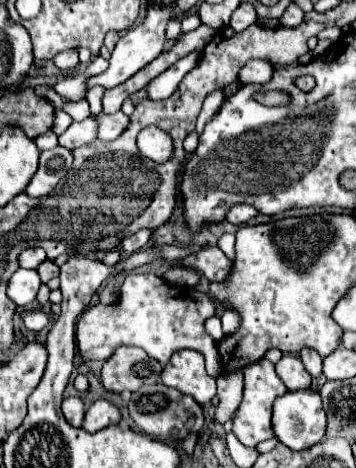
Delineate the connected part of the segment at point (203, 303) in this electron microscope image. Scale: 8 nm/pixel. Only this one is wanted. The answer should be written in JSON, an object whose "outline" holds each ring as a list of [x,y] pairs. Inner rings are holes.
{"outline":[[[131,274],[121,286],[121,298],[117,306],[97,304],[81,314],[77,322],[77,346],[83,360],[107,360],[119,346],[139,346],[163,366],[169,362],[173,352],[191,348],[205,356],[207,374],[217,378],[221,376],[217,346],[203,328],[203,322],[213,314],[213,298],[207,292],[169,286],[155,274]]]}

